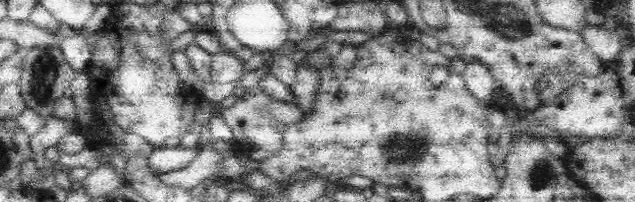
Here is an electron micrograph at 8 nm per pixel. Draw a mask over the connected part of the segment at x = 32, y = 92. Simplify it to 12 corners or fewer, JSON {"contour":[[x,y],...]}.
{"contour":[[58,44],[26,49],[18,82],[28,108],[52,117],[74,71]]}

